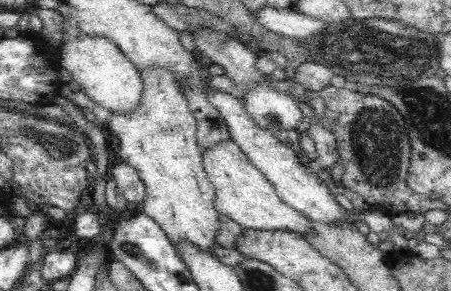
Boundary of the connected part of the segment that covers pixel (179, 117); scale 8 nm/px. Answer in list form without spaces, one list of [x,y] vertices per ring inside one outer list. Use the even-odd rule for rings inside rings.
[[[151,66],[143,68],[140,75],[143,90],[139,106],[133,112],[111,112],[106,127],[121,140],[121,162],[136,168],[144,182],[143,213],[159,224],[173,247],[187,241],[214,256],[221,214],[216,210],[216,192],[203,166],[203,153],[196,137],[197,119],[174,72]]]

